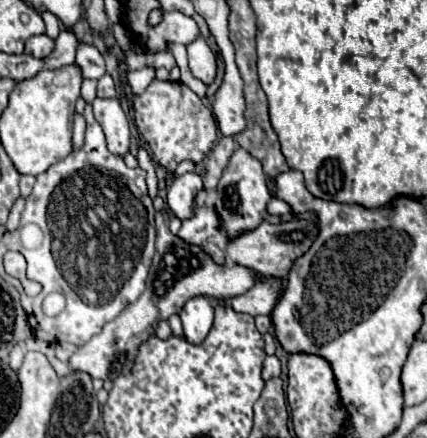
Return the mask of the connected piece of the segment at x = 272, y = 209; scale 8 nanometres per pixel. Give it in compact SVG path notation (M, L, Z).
M273 197L273 199L269 201L269 205L267 205L267 213L269 213L269 215L287 215L289 211L291 211L289 205L287 205L285 201L277 199L277 197Z

